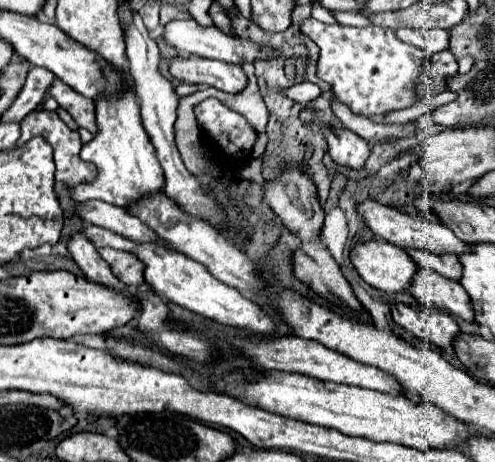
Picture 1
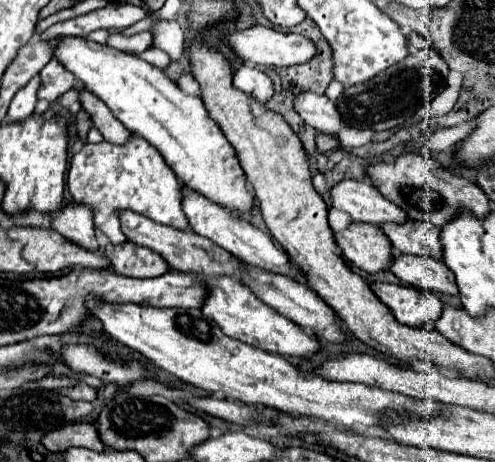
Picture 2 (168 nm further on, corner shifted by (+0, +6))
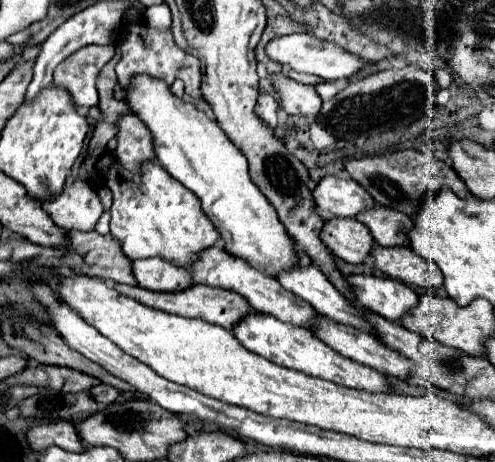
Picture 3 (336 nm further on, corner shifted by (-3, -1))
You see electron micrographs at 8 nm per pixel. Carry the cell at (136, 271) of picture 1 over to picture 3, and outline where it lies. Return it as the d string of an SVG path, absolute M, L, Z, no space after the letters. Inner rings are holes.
M160 258L134 260L132 268L138 284L152 292L180 292L194 284L188 270L170 266L166 260Z

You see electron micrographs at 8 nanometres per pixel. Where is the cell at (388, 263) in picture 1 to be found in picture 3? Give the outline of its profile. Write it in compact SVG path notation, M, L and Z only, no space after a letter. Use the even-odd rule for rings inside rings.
M332 218L326 220L320 232L324 246L338 258L350 264L362 264L374 246L374 240L356 218Z

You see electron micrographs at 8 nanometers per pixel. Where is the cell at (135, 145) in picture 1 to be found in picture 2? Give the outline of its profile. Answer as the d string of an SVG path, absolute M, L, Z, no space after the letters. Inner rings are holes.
M131 133L127 143L111 145L101 141L97 145L85 143L81 151L71 157L67 175L67 187L73 201L83 203L93 213L93 225L101 229L111 243L125 243L125 235L115 215L117 209L129 209L141 213L157 223L171 225L175 229L187 229L185 213L181 213L181 183L173 169L165 163L163 155L153 149L151 143L141 141L139 135Z

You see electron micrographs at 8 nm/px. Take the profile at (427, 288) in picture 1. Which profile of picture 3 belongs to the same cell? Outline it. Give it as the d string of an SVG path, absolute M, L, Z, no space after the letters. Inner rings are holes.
M374 246L370 256L374 260L374 266L394 280L424 288L442 286L440 270L434 264L426 262L422 256L416 256L416 252L412 252L410 248Z

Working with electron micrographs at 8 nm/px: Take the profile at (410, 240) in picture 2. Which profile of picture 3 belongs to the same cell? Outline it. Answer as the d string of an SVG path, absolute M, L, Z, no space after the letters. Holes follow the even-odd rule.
M376 204L374 208L360 212L360 216L356 216L356 220L360 220L370 230L376 244L408 246L408 230L412 228L412 220L404 212Z

